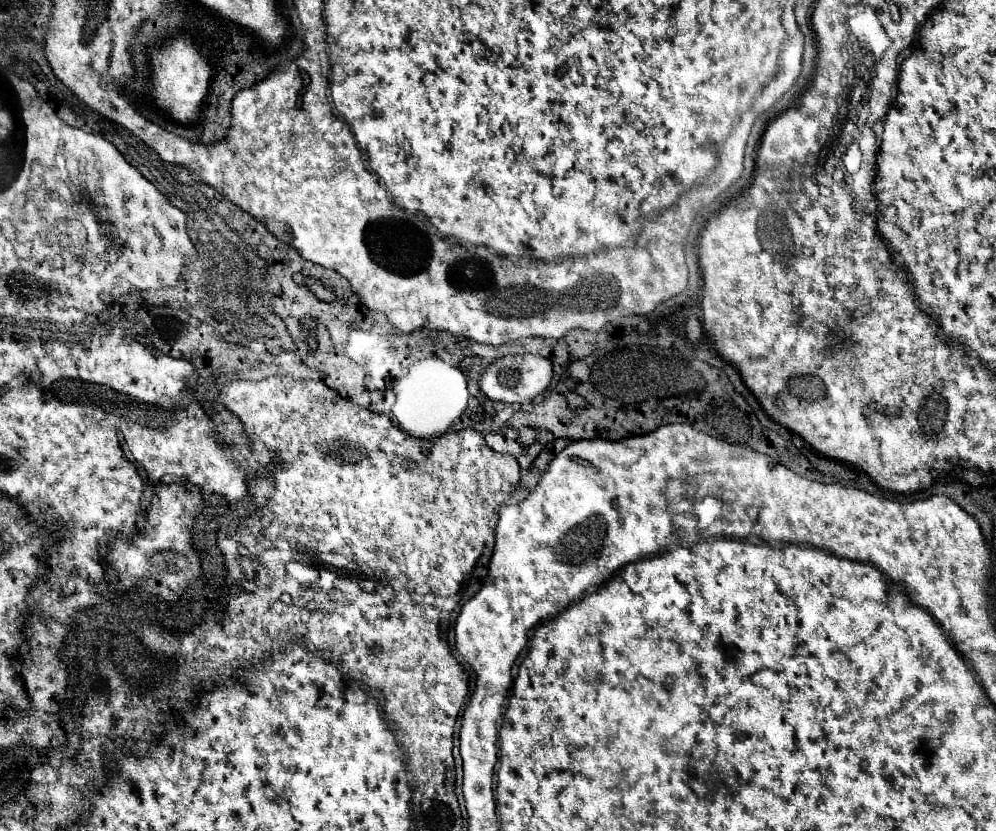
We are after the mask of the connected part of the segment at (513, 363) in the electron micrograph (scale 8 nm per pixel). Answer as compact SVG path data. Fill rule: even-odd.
M525 354L525 356L503 356L495 360L485 374L479 380L481 390L485 392L487 398L505 402L505 404L521 404L533 400L537 394L541 394L551 382L551 360L535 354Z

